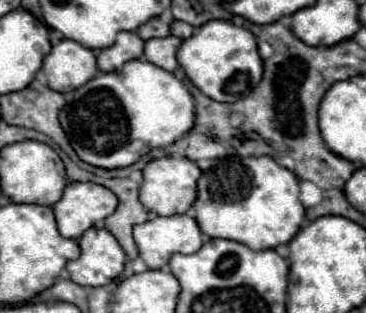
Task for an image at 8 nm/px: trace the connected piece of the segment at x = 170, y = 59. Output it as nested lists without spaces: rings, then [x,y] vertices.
[[[165,36],[165,38],[151,38],[145,42],[145,58],[149,58],[151,64],[175,72],[179,68],[177,64],[177,48],[181,46],[181,38],[175,36]]]

